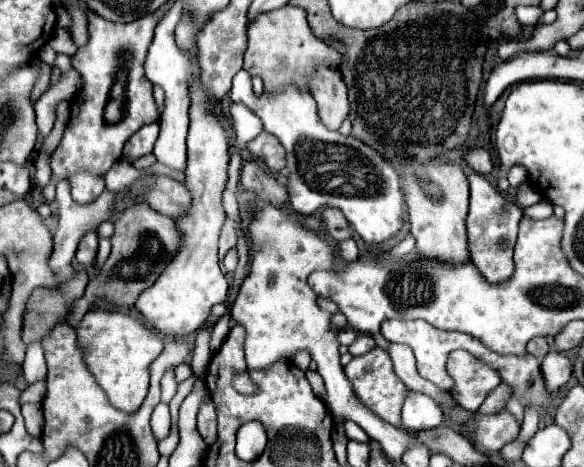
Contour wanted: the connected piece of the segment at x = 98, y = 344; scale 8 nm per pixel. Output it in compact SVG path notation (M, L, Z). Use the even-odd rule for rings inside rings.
M89 311L77 325L79 345L87 351L87 365L113 407L135 413L149 389L149 365L162 353L164 344L157 333L147 329L137 317L123 311Z

